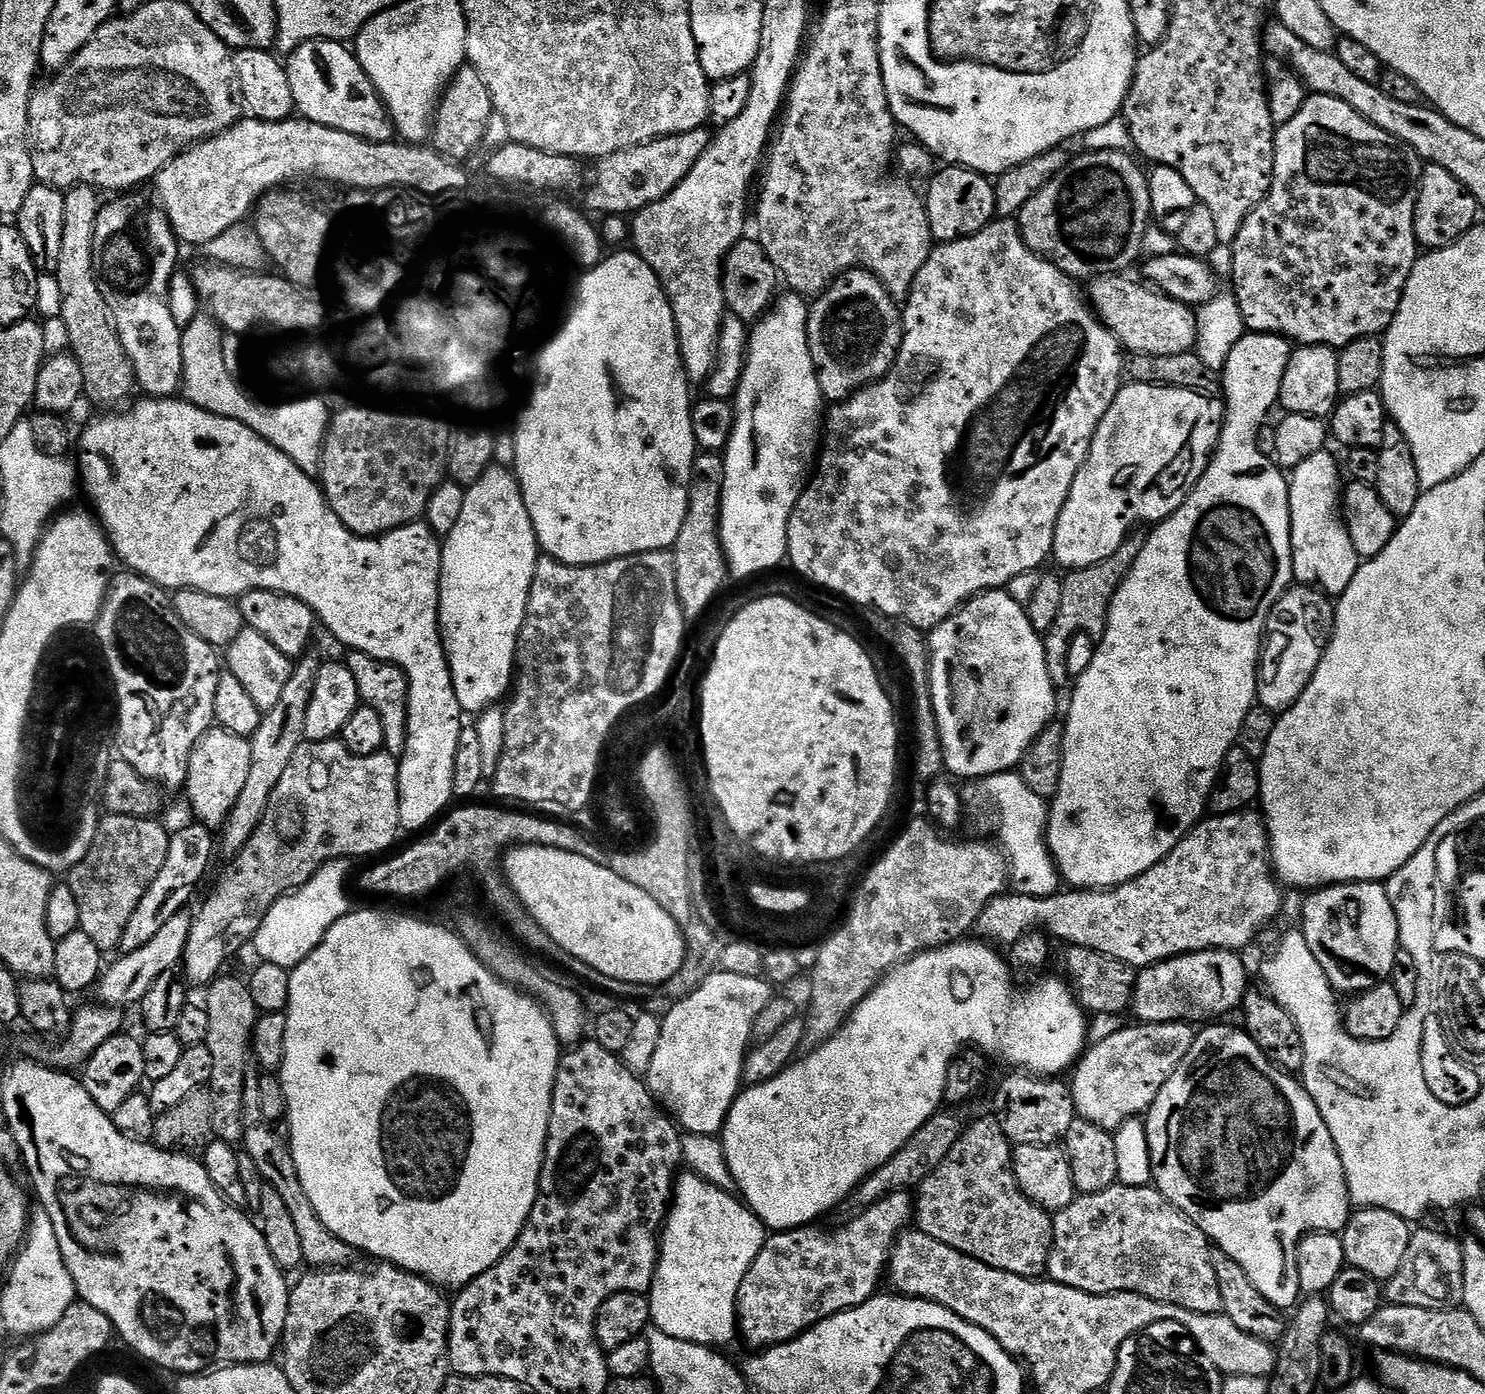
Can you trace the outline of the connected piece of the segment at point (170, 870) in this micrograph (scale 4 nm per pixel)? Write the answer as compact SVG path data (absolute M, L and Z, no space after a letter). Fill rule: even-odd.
M199 822L191 823L185 828L171 833L166 854L166 866L162 866L158 878L154 880L150 890L138 904L138 910L134 910L134 918L130 918L130 922L126 922L126 930L122 934L122 942L119 947L121 953L133 952L146 946L146 942L150 942L150 938L157 936L161 932L162 926L166 926L166 922L170 922L170 918L174 918L174 914L183 912L189 907L187 904L191 900L192 894L196 887L203 882L204 875L208 872L208 866L212 862L212 851L218 848L218 844L217 841L216 844L212 841L213 829L207 828L205 824Z

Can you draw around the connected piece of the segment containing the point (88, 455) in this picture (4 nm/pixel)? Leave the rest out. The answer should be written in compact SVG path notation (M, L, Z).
M140 398L133 408L125 407L115 414L100 414L97 420L92 420L84 428L84 433L78 436L80 458L78 457L79 483L82 492L88 495L93 504L95 515L98 517L115 559L124 563L127 571L144 576L165 590L193 588L206 594L218 594L229 598L239 598L248 592L270 590L278 594L286 594L290 598L298 598L310 610L315 612L316 619L321 625L328 627L328 632L340 644L345 644L356 654L372 656L384 664L394 664L404 671L408 680L408 741L404 747L403 756L399 757L400 765L400 826L405 833L420 834L429 826L435 825L445 815L446 809L453 803L454 766L458 758L458 742L466 727L466 713L458 702L458 694L454 688L448 655L444 652L444 639L440 637L440 554L441 541L427 523L417 522L385 532L383 536L365 538L352 535L346 525L332 513L328 501L324 499L321 485L309 475L295 466L285 452L280 451L252 428L247 428L240 420L231 420L225 416L215 416L212 412L189 404L184 398Z

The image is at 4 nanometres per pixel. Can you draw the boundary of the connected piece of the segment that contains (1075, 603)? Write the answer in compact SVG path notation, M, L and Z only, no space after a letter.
M1130 534L1127 536L1122 542L1122 546L1118 546L1118 550L1114 550L1114 554L1110 554L1110 558L1106 558L1094 566L1069 571L1063 577L1062 610L1058 612L1058 622L1046 633L1048 663L1053 669L1066 669L1068 647L1072 637L1076 635L1078 629L1083 625L1080 624L1083 620L1107 621L1108 605L1112 602L1112 596L1116 593L1119 584L1126 578L1126 574L1134 566L1134 562L1144 545L1145 537L1136 535Z

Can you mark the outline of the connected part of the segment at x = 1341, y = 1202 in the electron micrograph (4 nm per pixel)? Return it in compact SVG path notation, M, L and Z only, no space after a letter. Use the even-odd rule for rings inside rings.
M1212 1022L1201 1027L1197 1031L1194 1046L1190 1046L1186 1058L1182 1058L1178 1070L1174 1070L1174 1074L1166 1082L1166 1086L1162 1086L1158 1098L1148 1109L1146 1127L1152 1159L1152 1178L1154 1187L1171 1204L1178 1206L1178 1210L1185 1212L1207 1234L1209 1241L1219 1251L1234 1258L1234 1262L1238 1262L1238 1266L1246 1270L1246 1278L1250 1278L1250 1282L1254 1282L1254 1286L1262 1290L1264 1297L1275 1308L1288 1310L1302 1296L1298 1286L1298 1266L1296 1265L1296 1247L1299 1246L1300 1239L1310 1232L1342 1230L1348 1224L1348 1218L1354 1205L1348 1195L1347 1174L1344 1172L1343 1158L1340 1157L1340 1152L1336 1148L1336 1140L1331 1136L1328 1124L1322 1118L1314 1098L1310 1098L1307 1088L1295 1075L1285 1072L1283 1068L1277 1068L1272 1063L1272 1059L1249 1038L1247 1032L1239 1027L1236 1028L1227 1028L1224 1022Z

